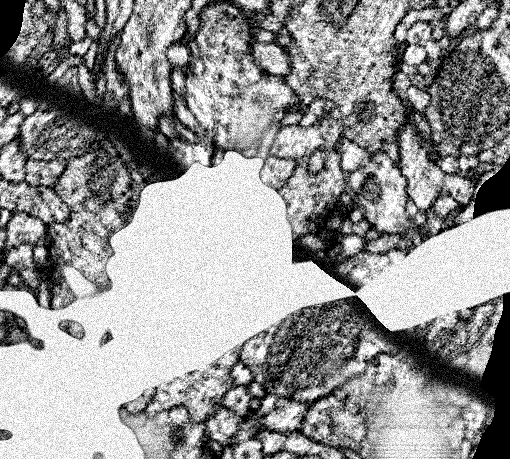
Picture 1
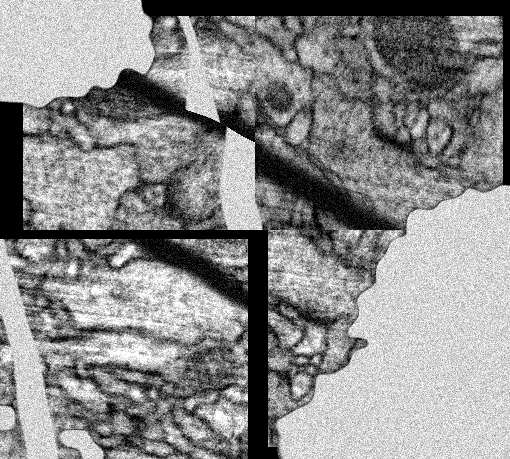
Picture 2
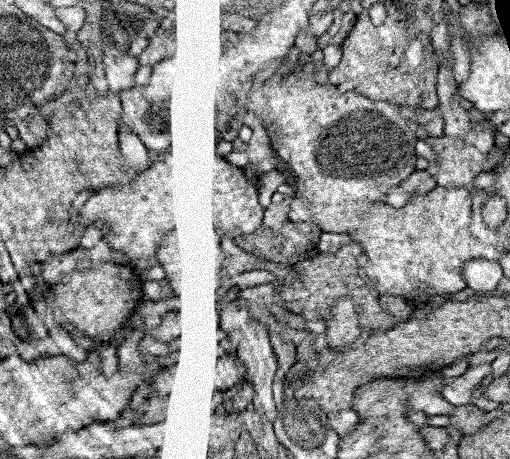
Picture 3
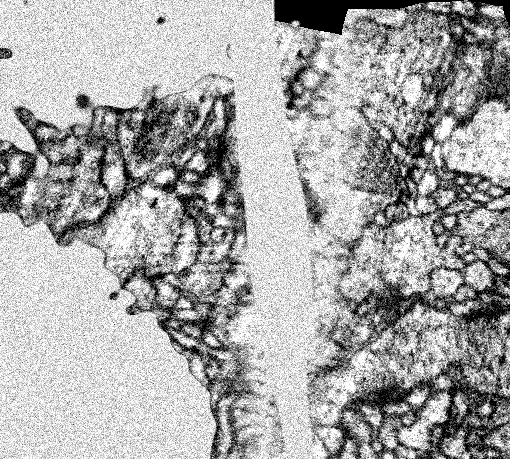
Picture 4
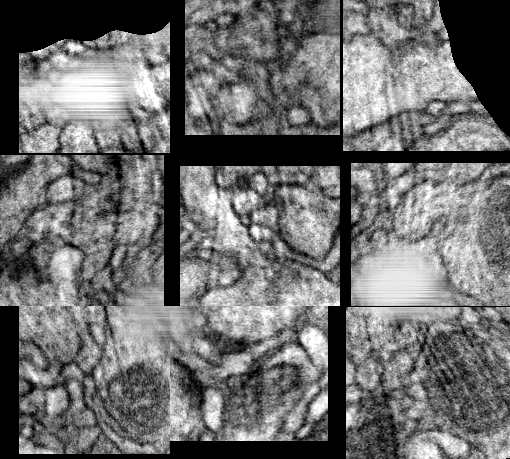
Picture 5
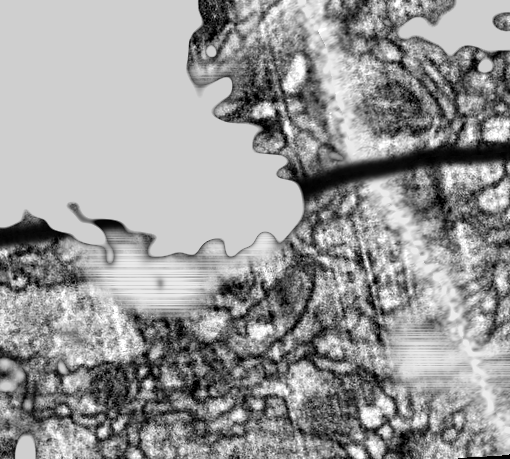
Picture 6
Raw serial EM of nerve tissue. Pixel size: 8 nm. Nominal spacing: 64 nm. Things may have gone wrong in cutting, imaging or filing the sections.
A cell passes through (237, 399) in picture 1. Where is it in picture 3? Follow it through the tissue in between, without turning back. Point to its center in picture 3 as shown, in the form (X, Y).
(420, 182)

